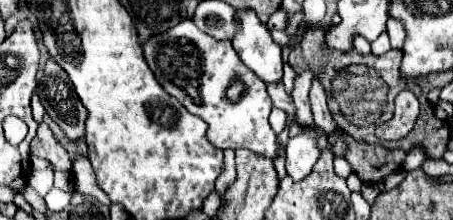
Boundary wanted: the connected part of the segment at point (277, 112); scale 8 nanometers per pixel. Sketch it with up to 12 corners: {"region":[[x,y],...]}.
{"region":[[273,109],[269,123],[279,135],[285,127],[285,113]]}

